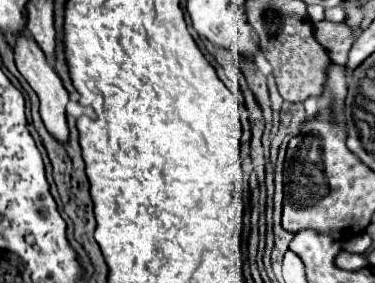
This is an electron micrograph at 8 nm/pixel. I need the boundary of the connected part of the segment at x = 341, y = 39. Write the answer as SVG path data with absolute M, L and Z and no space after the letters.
M320 21L314 24L314 35L323 49L327 49L329 59L340 65L344 65L348 59L348 53L355 40L350 27L345 23Z

